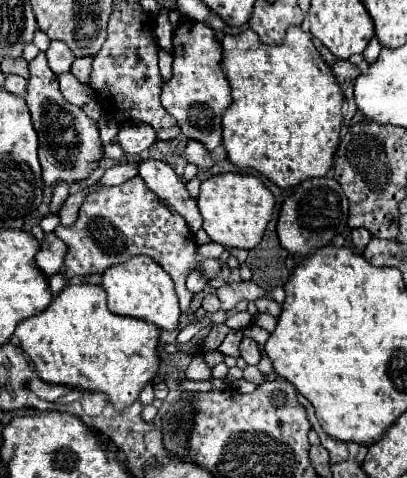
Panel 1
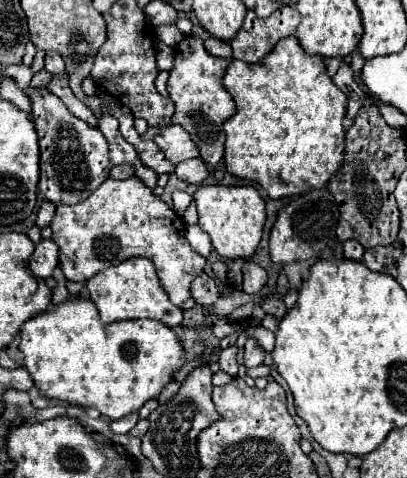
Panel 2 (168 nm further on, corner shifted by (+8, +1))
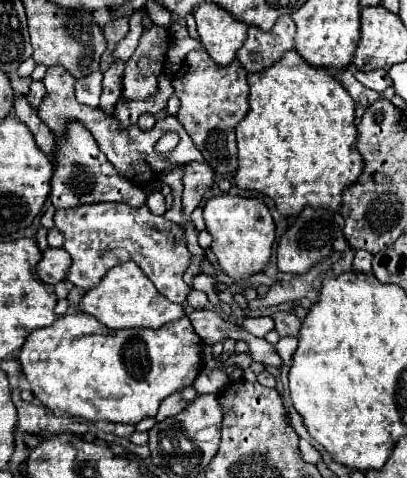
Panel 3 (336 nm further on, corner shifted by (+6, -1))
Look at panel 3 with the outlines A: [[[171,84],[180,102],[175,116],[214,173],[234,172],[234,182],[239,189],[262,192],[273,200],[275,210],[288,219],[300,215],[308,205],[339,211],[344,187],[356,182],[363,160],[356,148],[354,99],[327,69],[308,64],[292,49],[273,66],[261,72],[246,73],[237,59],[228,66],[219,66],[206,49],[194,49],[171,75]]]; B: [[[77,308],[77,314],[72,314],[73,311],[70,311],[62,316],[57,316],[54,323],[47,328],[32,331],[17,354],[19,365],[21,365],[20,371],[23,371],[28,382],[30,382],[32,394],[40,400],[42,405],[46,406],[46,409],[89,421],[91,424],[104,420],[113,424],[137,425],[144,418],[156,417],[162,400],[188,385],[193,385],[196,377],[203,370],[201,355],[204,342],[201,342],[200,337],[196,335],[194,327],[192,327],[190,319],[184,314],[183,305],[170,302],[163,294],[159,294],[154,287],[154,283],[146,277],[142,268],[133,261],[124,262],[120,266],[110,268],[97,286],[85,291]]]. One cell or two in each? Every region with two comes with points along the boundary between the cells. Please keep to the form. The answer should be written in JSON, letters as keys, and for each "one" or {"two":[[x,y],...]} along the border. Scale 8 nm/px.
{"A":{"two":[[247,73],[248,110],[234,127],[237,151],[237,167],[235,172]]},"B":{"two":[[78,310],[91,313],[100,322],[114,329],[127,327],[155,328],[185,315]]}}

